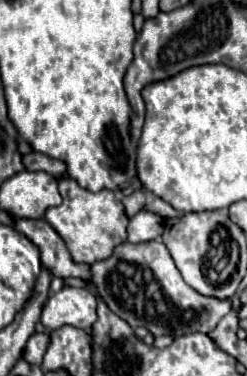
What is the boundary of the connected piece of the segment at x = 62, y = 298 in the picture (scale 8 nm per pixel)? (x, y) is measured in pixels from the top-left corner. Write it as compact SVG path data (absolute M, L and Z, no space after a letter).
M61 288L49 296L41 312L41 324L51 332L63 324L91 330L97 320L97 298L87 288Z

